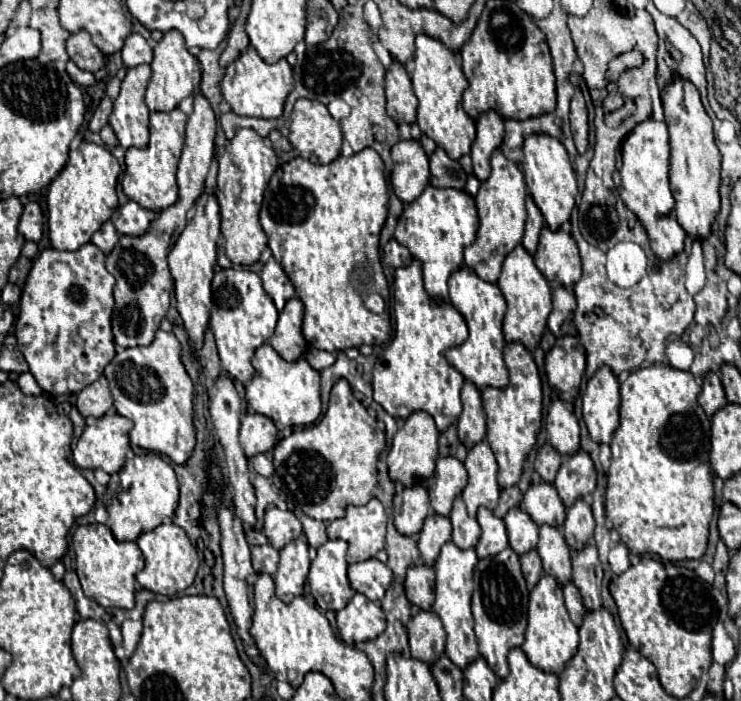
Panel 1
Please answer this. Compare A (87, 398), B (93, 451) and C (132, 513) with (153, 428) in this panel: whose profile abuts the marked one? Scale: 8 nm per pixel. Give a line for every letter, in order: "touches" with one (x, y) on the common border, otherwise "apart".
A: touches (109, 389)
B: touches (130, 429)
C: touches (149, 451)

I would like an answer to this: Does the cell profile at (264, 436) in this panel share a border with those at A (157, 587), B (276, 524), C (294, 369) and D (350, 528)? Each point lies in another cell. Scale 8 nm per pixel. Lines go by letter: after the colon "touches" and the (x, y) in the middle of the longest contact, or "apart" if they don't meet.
A: apart
B: apart
C: touches (266, 416)
D: apart

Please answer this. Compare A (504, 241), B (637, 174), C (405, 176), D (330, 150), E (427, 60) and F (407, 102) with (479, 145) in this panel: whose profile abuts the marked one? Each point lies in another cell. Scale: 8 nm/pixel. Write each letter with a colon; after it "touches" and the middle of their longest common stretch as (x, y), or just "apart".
A: touches (490, 163)
B: apart
C: apart
D: apart
E: touches (474, 137)
F: apart

